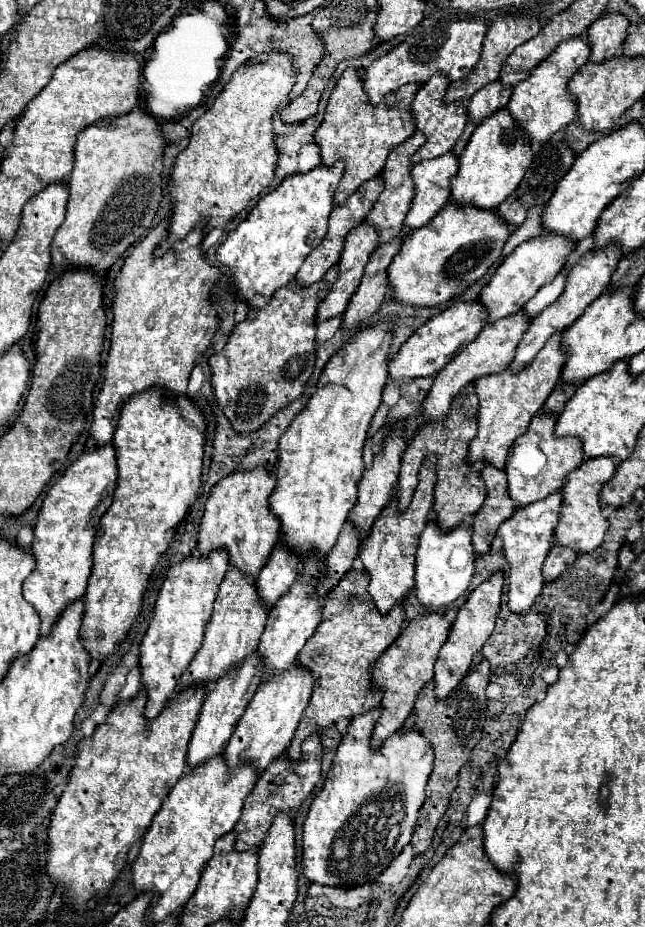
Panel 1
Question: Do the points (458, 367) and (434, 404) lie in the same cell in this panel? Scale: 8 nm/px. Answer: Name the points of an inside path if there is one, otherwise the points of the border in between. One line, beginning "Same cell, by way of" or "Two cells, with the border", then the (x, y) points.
Same cell, by way of (449, 372)

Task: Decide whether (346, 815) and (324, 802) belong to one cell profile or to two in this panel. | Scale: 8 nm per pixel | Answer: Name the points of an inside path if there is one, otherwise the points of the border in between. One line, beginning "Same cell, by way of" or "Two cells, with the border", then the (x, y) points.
Same cell, by way of (331, 815)

